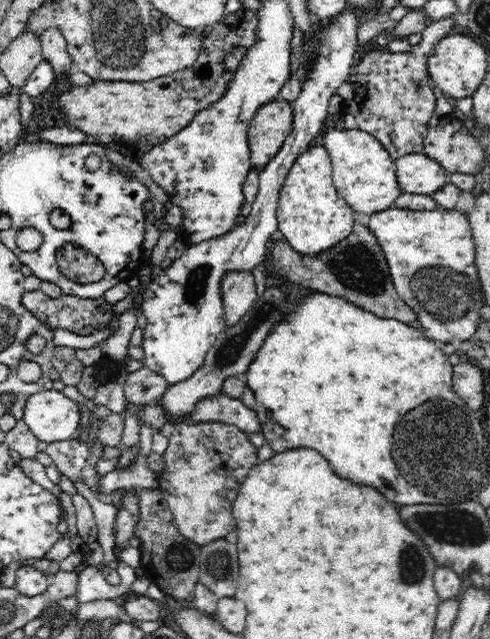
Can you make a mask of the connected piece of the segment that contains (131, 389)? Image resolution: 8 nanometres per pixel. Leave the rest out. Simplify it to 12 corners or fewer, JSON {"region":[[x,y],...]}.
{"region":[[144,367],[126,374],[127,403],[153,405],[169,382]]}

